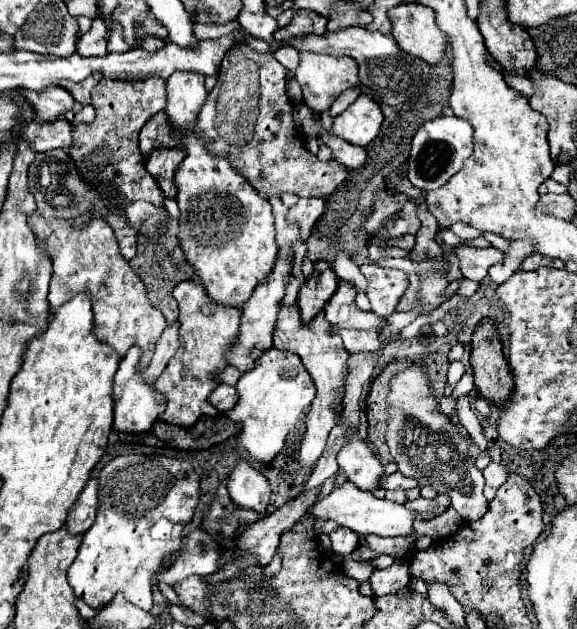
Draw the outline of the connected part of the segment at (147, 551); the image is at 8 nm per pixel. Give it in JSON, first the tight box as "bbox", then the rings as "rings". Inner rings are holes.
{"bbox":[68,455,200,611],"rings":[[[122,455],[122,457],[114,457],[110,463],[106,463],[100,469],[98,481],[100,481],[100,485],[98,485],[98,513],[96,513],[96,521],[82,537],[82,545],[78,549],[78,557],[76,557],[76,561],[68,569],[68,583],[72,585],[74,595],[78,595],[84,603],[88,603],[94,609],[106,607],[118,593],[122,593],[126,601],[138,605],[144,611],[150,611],[152,609],[152,579],[164,569],[164,559],[170,557],[172,553],[176,553],[182,547],[182,531],[192,521],[194,509],[196,509],[198,499],[200,499],[200,477],[194,471],[194,467],[190,463],[186,463],[186,461],[182,461],[182,459],[172,459],[172,457],[164,457],[164,455]]]}

